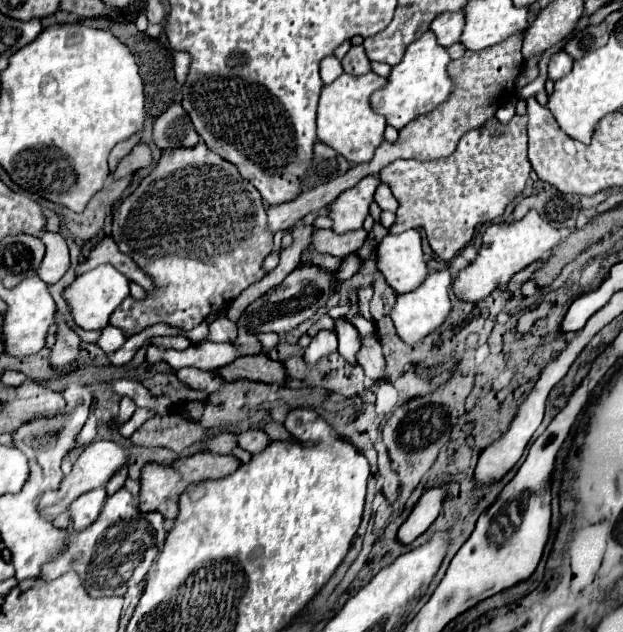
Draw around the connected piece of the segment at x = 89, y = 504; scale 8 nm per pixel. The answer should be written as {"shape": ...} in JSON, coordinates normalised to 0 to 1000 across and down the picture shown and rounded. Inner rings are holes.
{"shape":[[[162,769],[156,775],[146,775],[146,778],[127,785],[124,791],[117,791],[117,797],[111,801],[111,813],[114,813],[111,839],[127,842],[127,839],[136,839],[140,832],[146,832],[156,823],[162,801],[169,797],[169,788],[172,788],[172,775]]]}

